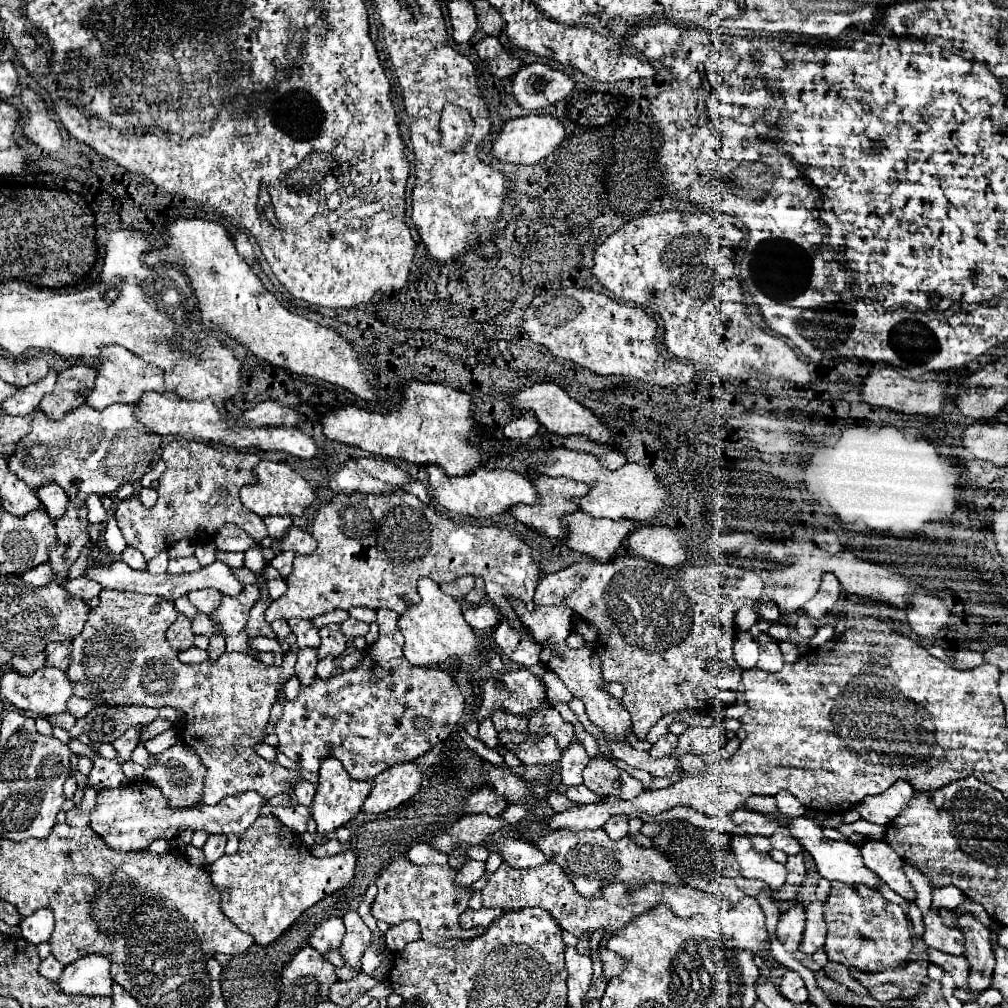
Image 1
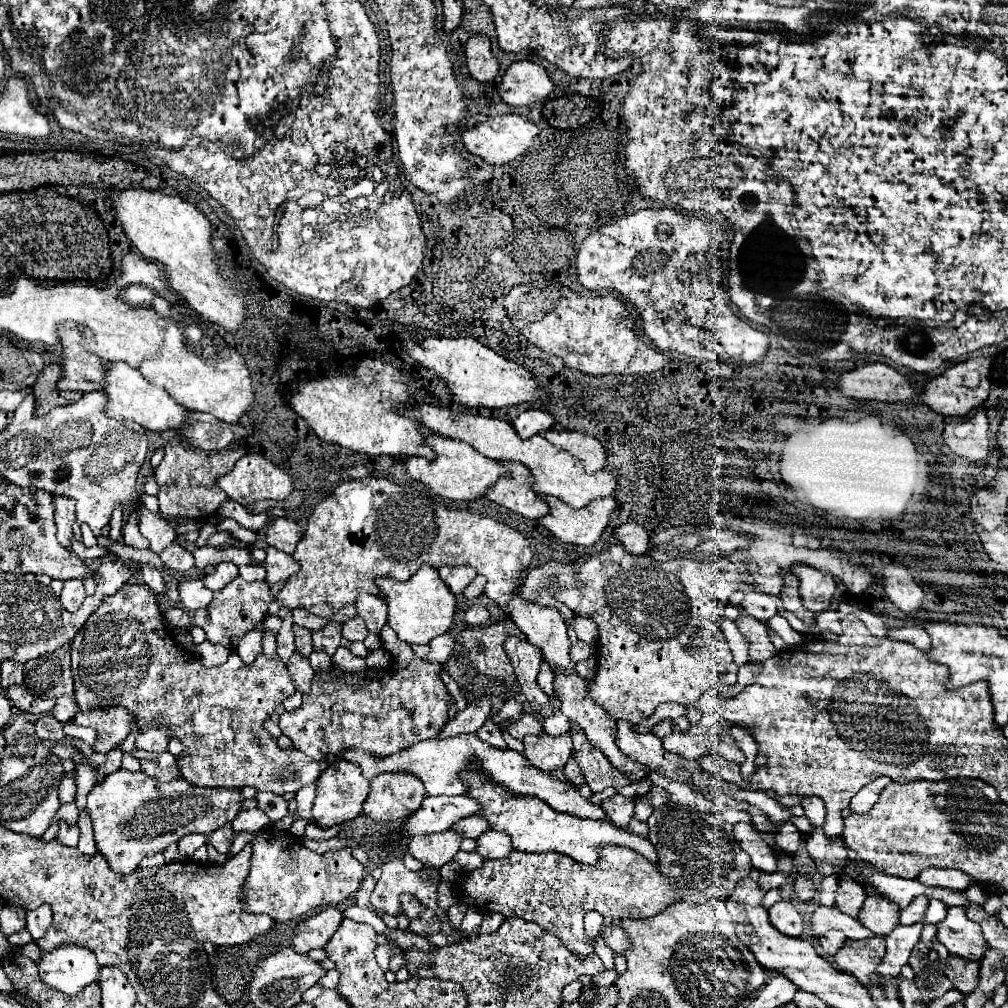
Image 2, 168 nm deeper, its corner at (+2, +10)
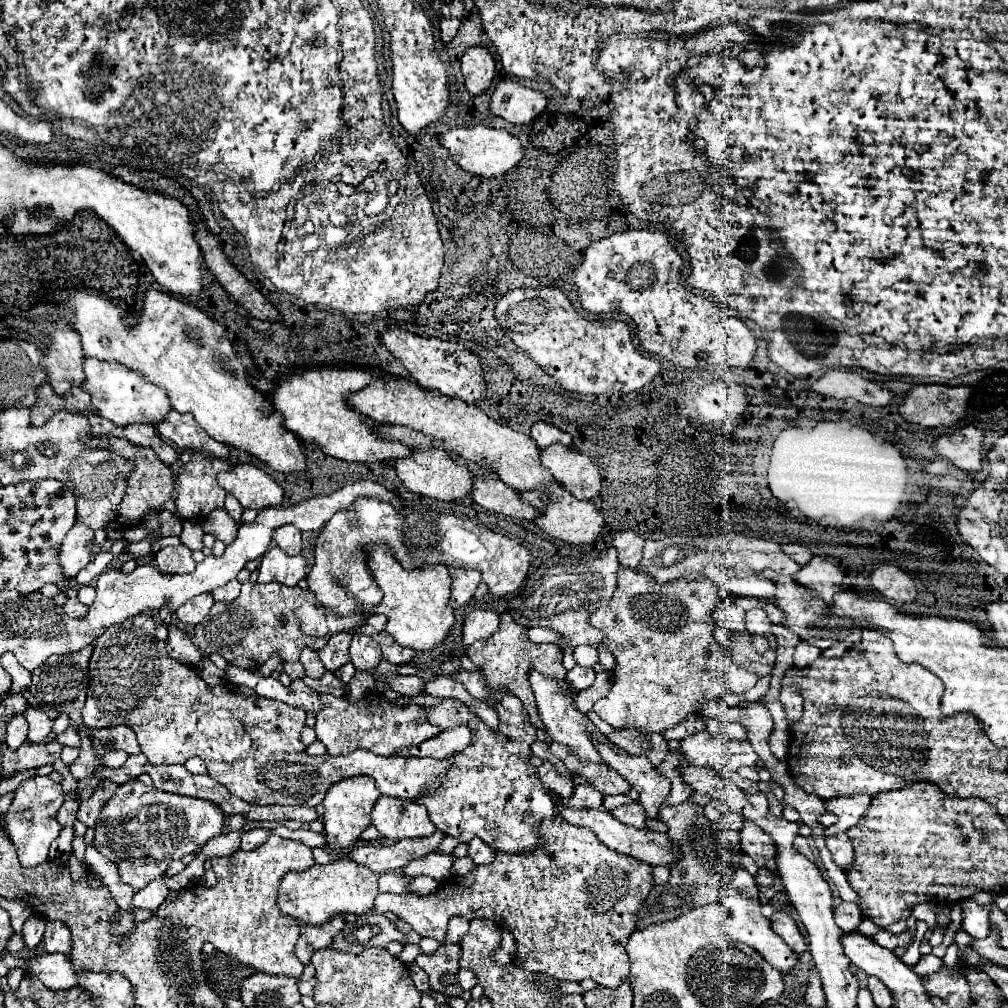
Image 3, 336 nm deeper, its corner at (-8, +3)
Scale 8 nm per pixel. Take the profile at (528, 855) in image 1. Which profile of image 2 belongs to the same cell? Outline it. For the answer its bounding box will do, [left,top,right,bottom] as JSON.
[477,829,513,859]

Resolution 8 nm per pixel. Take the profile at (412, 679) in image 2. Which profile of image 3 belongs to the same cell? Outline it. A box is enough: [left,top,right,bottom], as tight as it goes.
[315,694,441,756]

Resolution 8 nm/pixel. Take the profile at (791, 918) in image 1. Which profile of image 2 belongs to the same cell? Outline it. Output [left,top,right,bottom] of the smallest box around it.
[769,901,803,937]

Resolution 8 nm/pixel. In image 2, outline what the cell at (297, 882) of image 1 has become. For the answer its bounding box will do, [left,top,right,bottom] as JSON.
[241,827,363,921]

